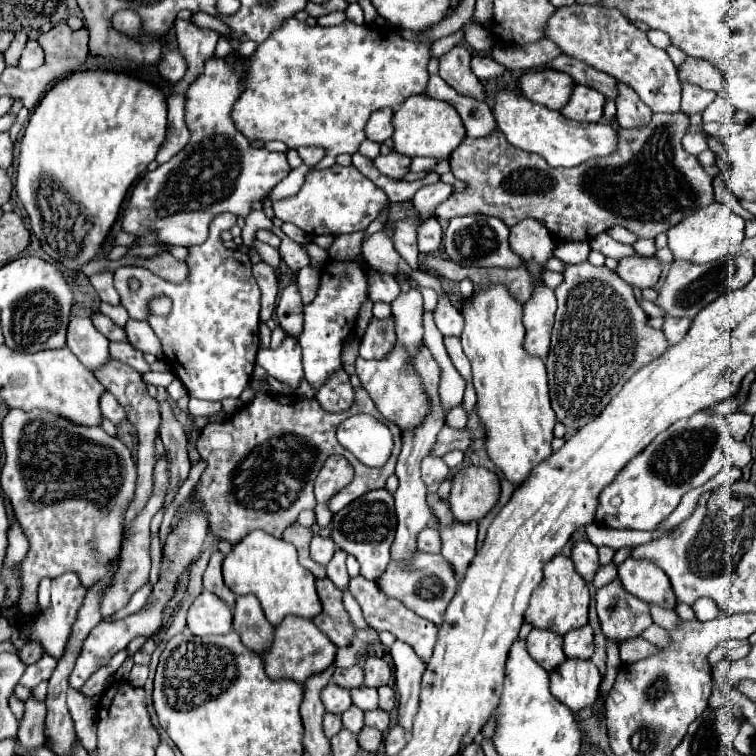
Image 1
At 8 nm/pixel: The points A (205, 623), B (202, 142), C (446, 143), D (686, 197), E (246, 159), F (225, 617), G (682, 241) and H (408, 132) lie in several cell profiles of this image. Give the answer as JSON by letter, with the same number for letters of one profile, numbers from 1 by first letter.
{"A":1,"B":2,"C":3,"D":4,"E":2,"F":1,"G":5,"H":3}

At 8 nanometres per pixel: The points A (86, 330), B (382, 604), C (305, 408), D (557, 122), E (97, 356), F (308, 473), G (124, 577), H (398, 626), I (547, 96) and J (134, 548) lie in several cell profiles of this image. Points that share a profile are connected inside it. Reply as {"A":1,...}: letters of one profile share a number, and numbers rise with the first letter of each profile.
{"A":1,"B":2,"C":3,"D":4,"E":1,"F":3,"G":5,"H":2,"I":6,"J":5}

